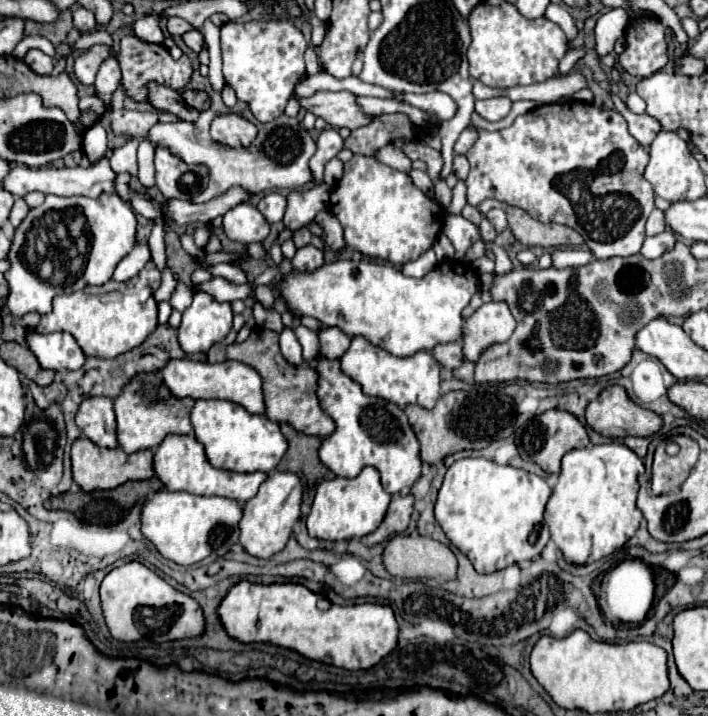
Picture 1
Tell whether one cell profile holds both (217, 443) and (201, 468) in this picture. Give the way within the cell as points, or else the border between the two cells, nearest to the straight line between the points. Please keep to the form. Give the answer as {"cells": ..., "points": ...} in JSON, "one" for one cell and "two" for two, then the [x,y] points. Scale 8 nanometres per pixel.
{"cells":"two","points":[[193,433],[196,435],[198,442],[204,446],[206,456],[212,466],[223,468],[224,470],[233,470],[234,472],[264,472]]}

